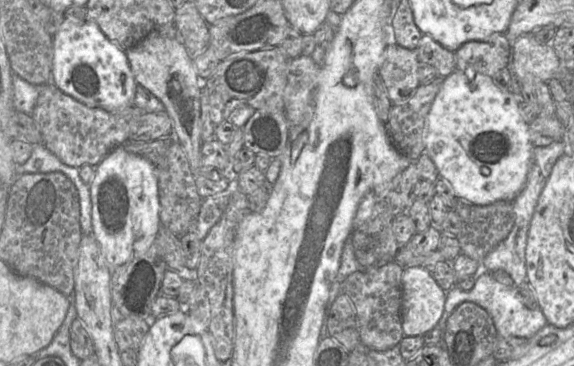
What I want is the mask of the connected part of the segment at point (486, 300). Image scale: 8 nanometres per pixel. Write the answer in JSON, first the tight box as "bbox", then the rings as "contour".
{"bbox":[436,271,548,339],"contour":[[[480,271],[480,274],[476,278],[474,287],[471,290],[465,291],[455,285],[446,292],[443,315],[436,327],[439,327],[444,331],[450,314],[457,306],[466,301],[476,303],[489,313],[493,319],[497,334],[500,337],[515,336],[530,339],[546,324],[548,324],[546,317],[539,307],[529,309],[524,305],[517,286],[505,286],[498,282],[490,272]]]}

